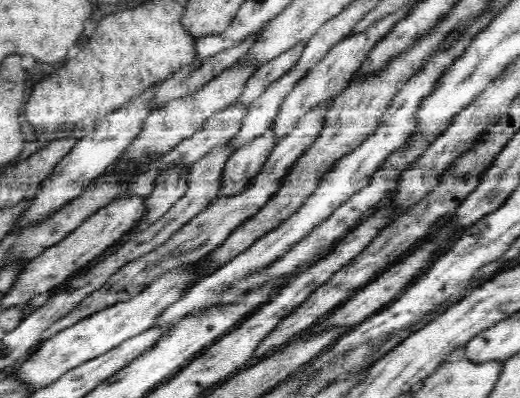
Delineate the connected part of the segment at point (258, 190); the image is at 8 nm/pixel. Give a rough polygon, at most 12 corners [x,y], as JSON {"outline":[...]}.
{"outline":[[329,98],[277,141],[242,192],[218,197],[127,262],[42,334],[124,302],[216,250],[282,186],[321,134]]}

